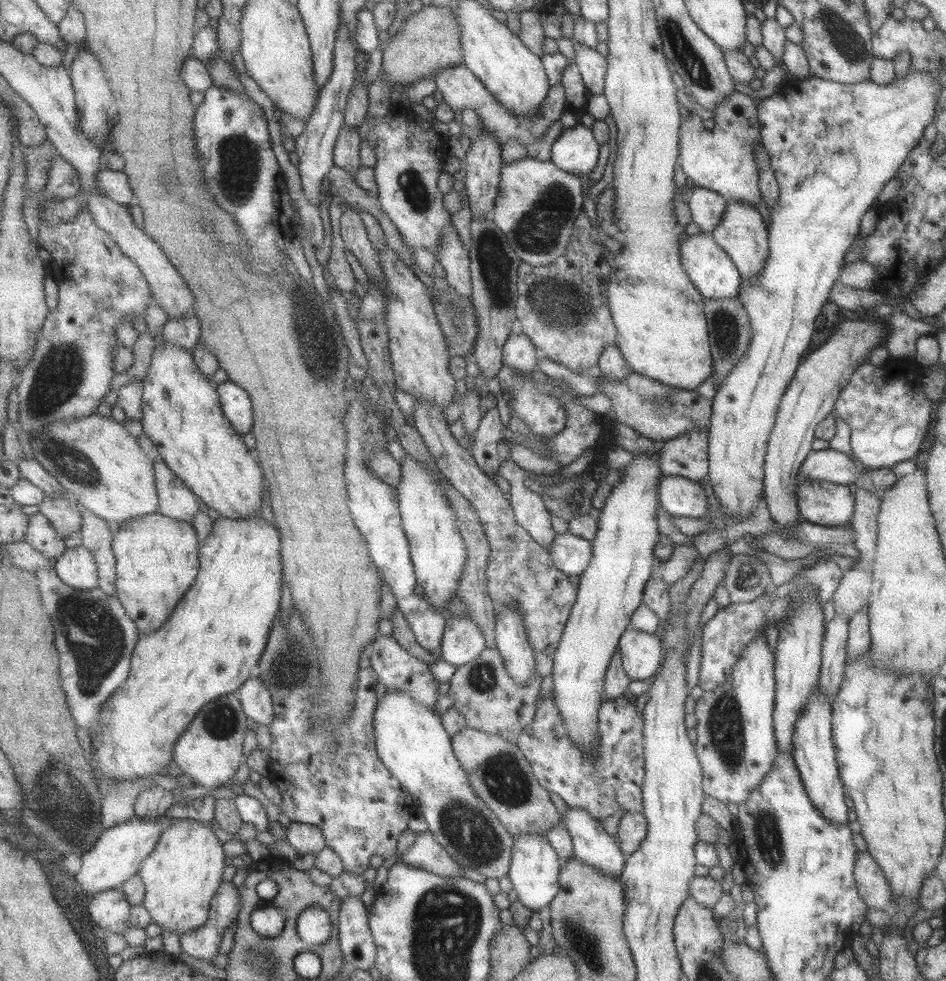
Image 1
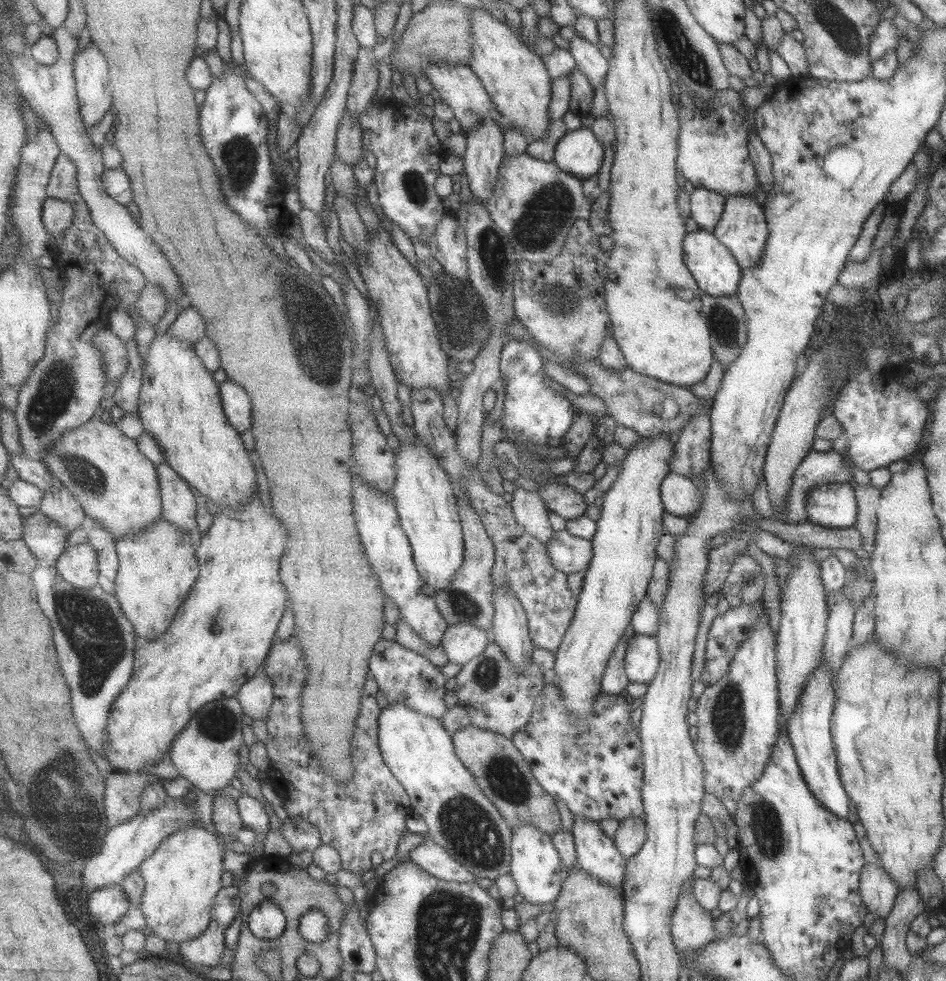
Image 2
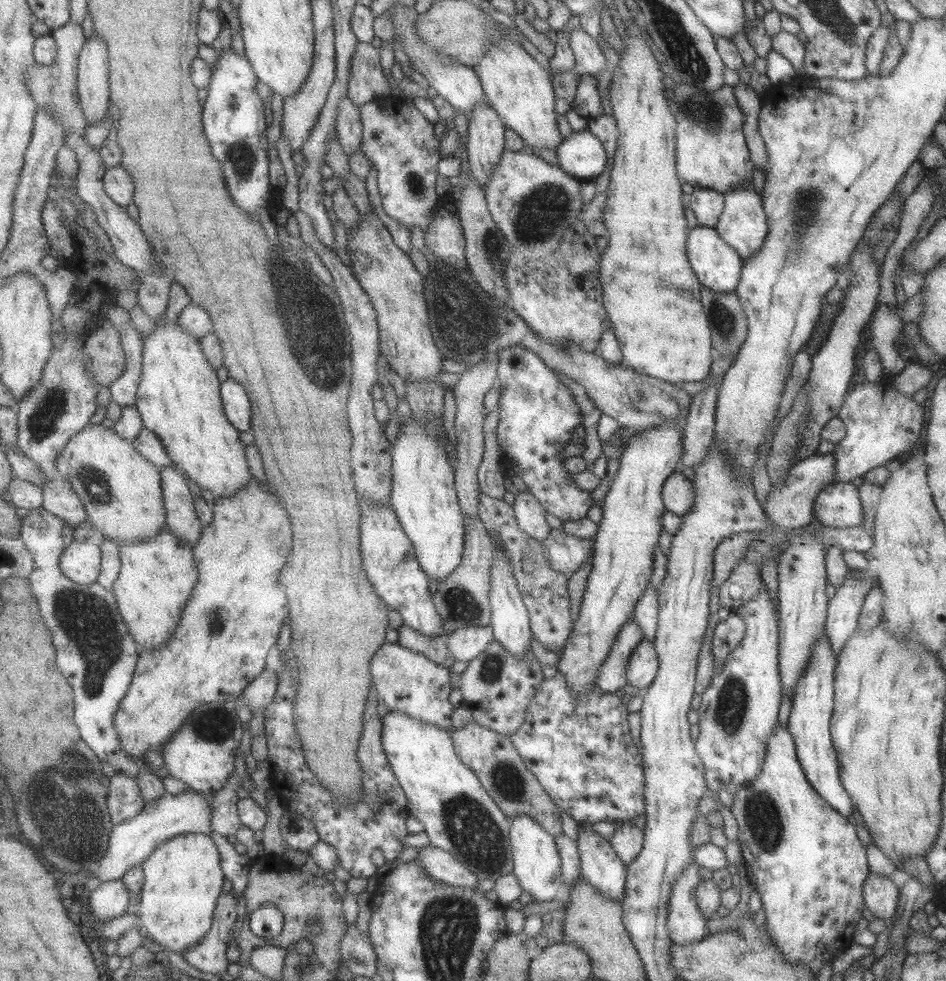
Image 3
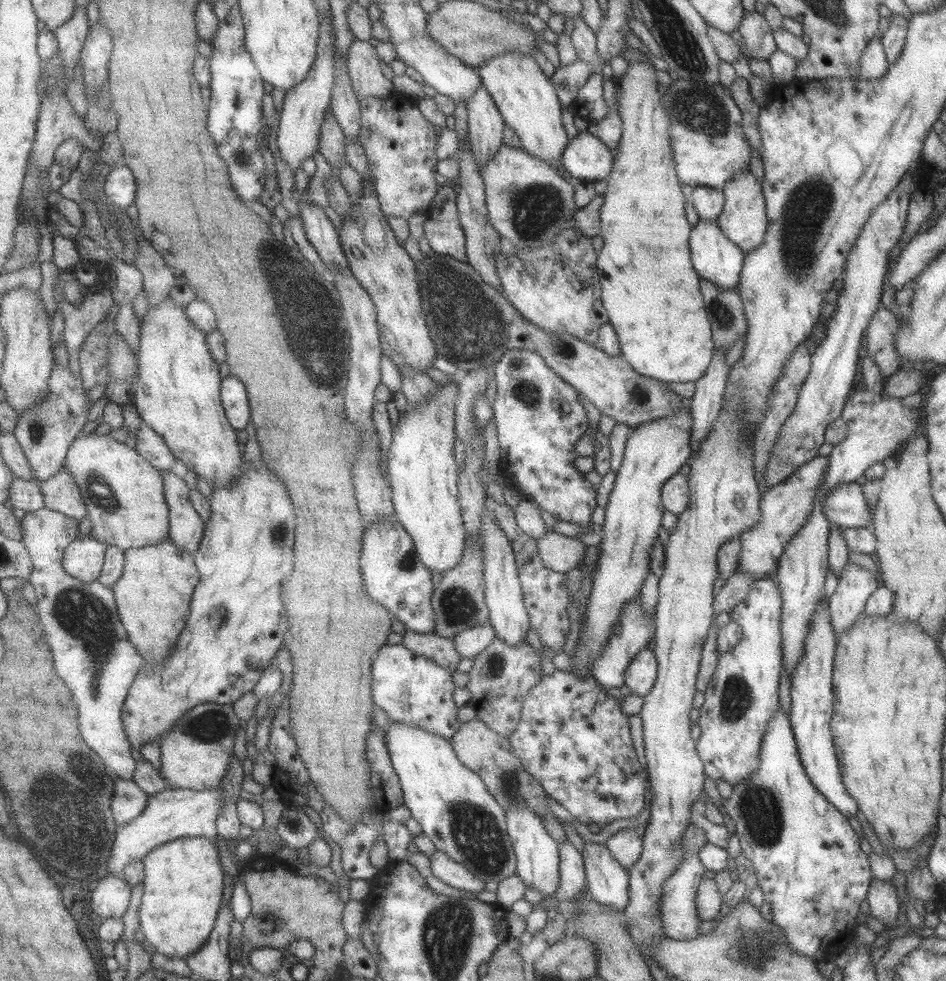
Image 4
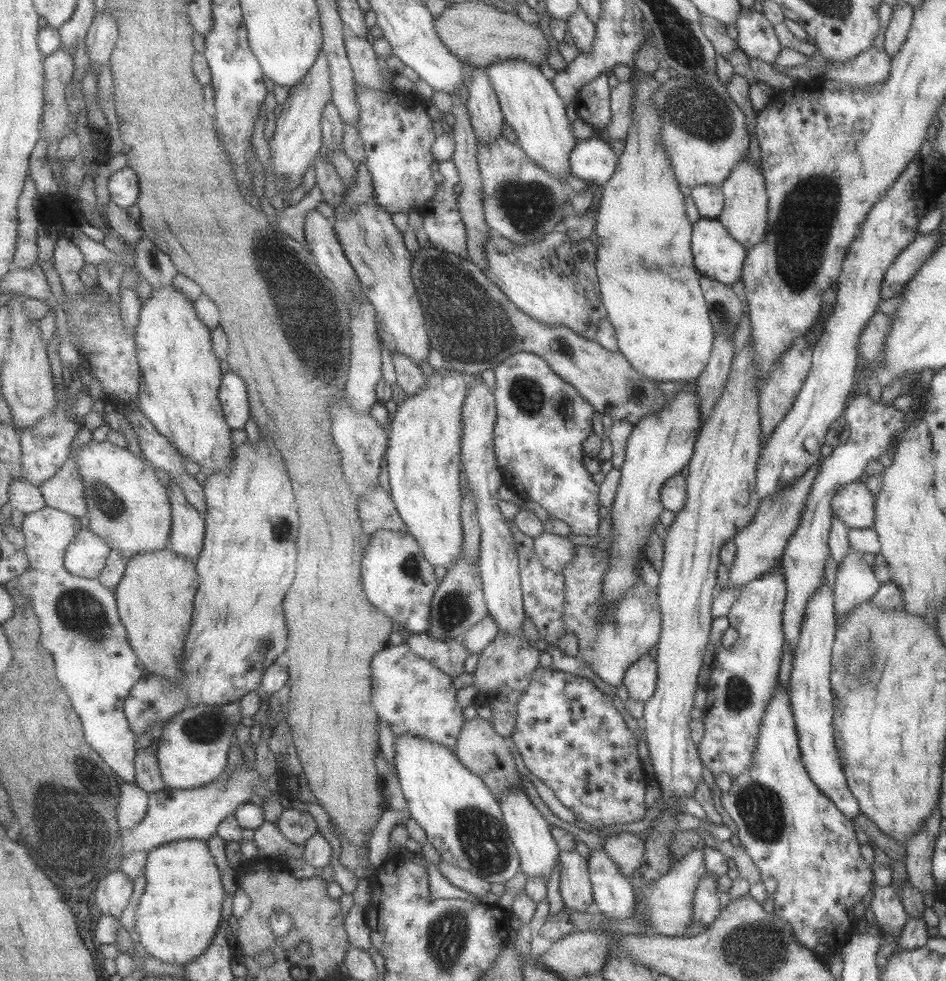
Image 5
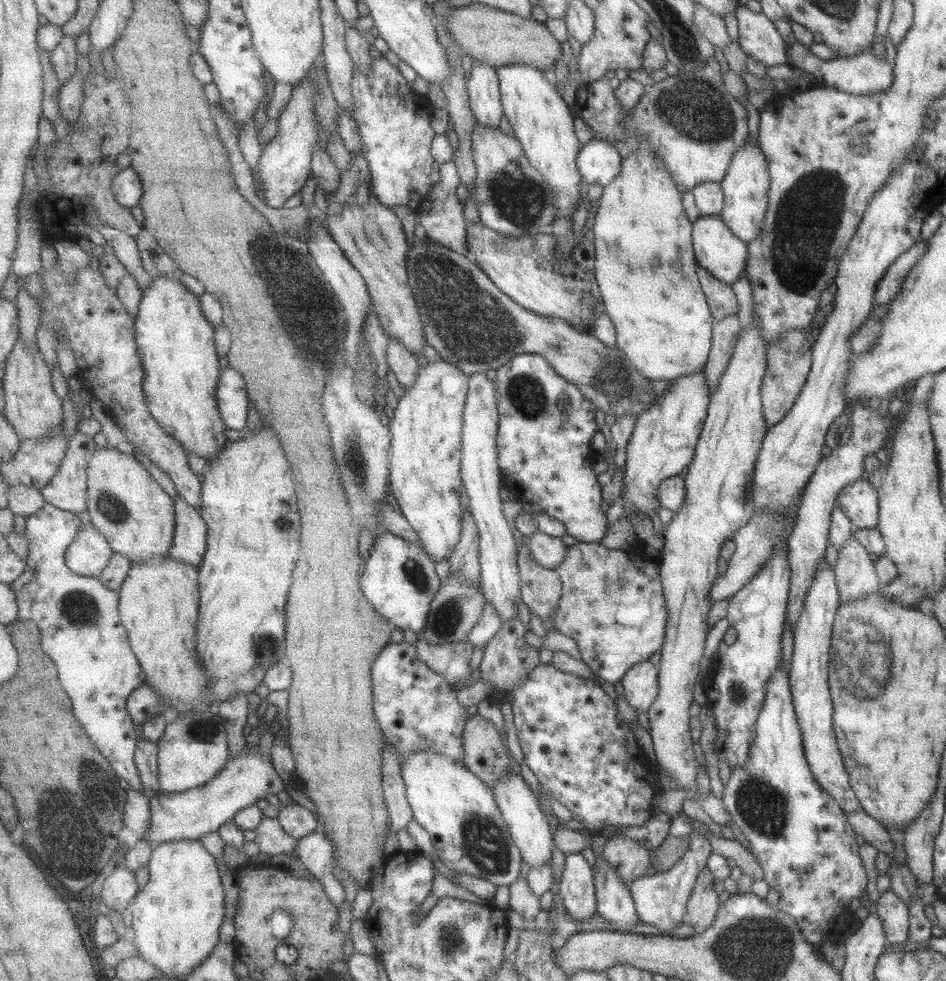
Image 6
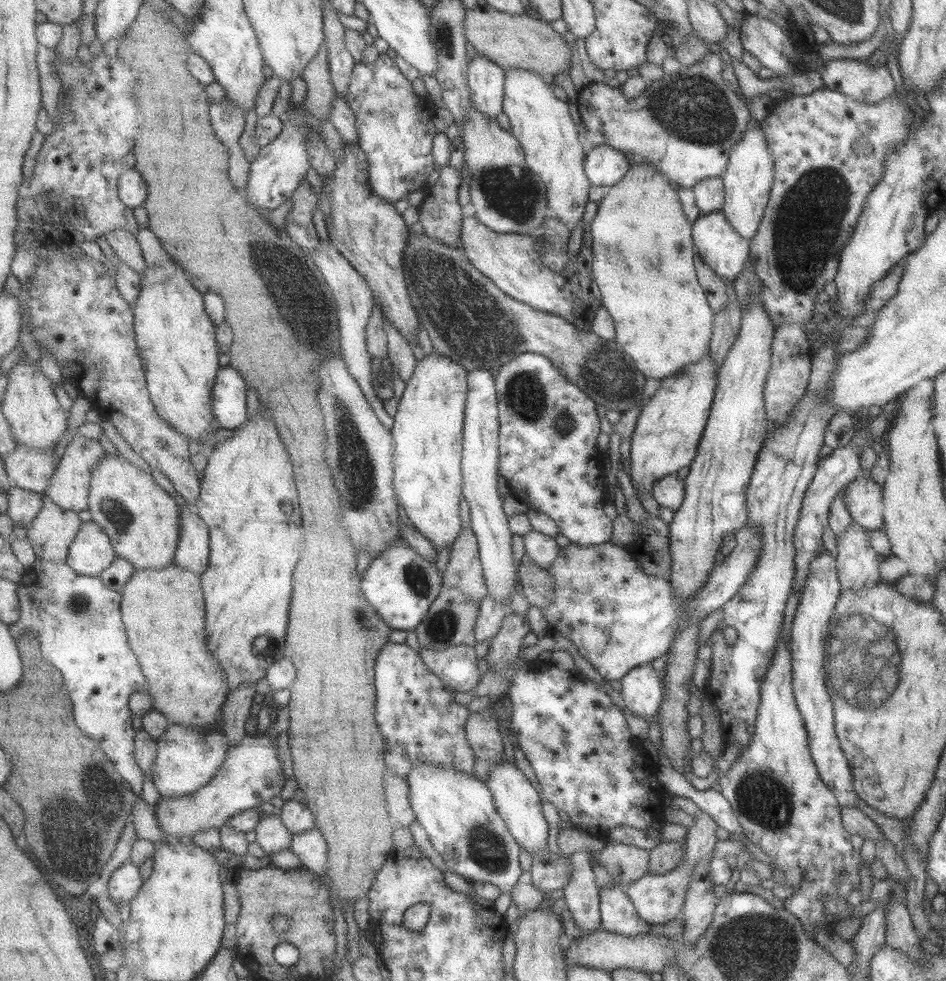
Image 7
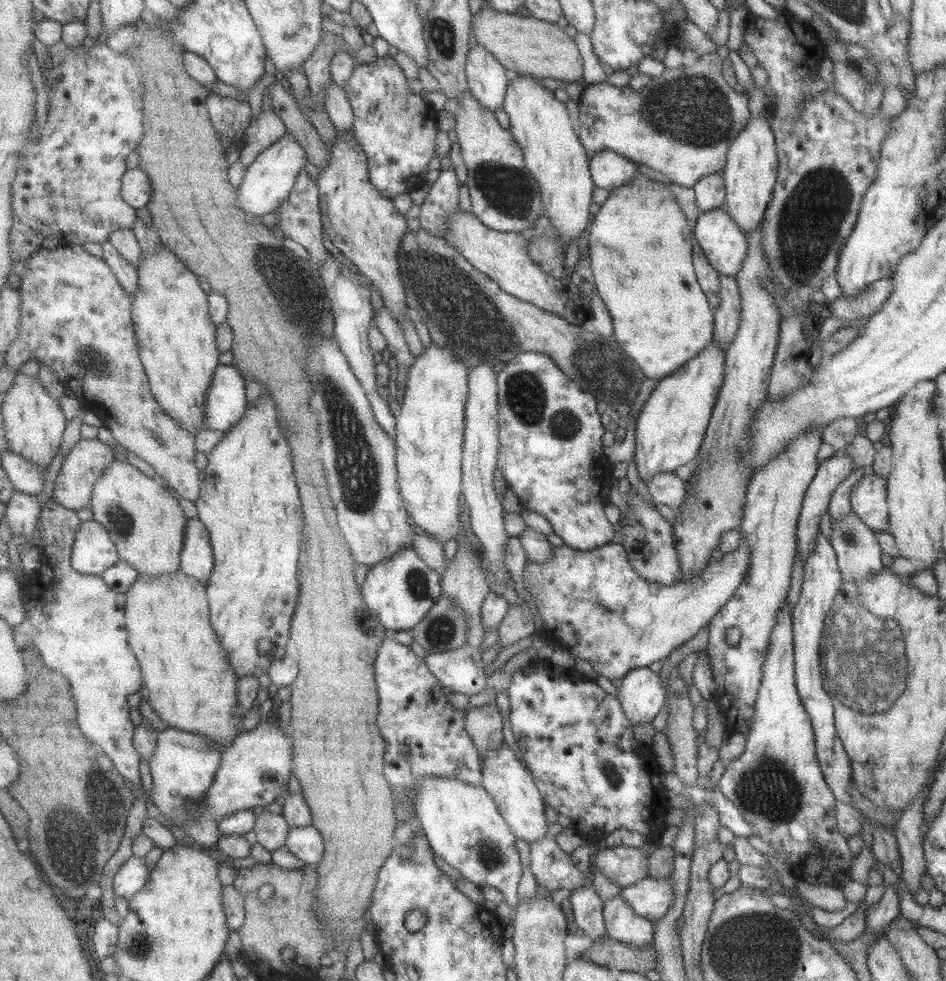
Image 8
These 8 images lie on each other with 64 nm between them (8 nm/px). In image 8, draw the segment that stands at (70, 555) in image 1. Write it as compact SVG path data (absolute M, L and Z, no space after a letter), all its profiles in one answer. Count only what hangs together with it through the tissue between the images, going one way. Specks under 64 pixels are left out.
M95 519L83 522L74 546L74 568L89 575L103 575L120 559L118 545L110 529Z

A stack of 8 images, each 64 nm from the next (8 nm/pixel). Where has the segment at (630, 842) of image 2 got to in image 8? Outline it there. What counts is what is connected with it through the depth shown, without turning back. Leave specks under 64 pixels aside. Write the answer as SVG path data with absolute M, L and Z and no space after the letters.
M623 845L616 847L607 846L604 849L600 849L592 859L592 869L594 871L600 870L602 874L606 875L606 878L610 879L610 882L616 882L623 888L649 876L649 856L638 848Z

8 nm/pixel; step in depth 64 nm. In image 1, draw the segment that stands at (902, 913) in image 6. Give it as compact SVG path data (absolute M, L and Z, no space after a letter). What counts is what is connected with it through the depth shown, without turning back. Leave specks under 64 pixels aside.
M866 852L857 855L854 866L854 878L858 887L858 894L864 900L867 908L889 909L892 900L890 883L884 877L884 871Z

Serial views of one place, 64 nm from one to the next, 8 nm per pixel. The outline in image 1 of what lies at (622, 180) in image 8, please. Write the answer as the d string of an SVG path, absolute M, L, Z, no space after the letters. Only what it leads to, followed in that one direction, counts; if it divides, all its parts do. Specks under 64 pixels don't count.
M583 122L564 129L552 146L552 160L560 168L585 176L598 164L601 144Z

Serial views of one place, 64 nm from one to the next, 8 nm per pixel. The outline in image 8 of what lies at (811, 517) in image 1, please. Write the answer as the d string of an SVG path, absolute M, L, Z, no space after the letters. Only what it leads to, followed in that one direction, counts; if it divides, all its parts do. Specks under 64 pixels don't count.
M874 473L864 475L850 490L852 512L875 531L886 531L890 527L886 486L886 479Z

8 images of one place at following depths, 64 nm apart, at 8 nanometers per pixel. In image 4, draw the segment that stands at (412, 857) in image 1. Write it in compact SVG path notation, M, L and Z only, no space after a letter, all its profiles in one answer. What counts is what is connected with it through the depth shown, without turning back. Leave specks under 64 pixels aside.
M437 851L431 858L434 872L448 884L460 890L475 892L479 895L486 890L488 884L485 880L476 876L476 873L472 872L464 864L453 860L446 852Z

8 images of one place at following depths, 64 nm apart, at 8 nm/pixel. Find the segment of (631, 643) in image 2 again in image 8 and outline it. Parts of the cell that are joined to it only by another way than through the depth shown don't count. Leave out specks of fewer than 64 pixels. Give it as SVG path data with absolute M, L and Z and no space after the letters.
M649 667L636 668L626 675L619 695L628 720L636 725L653 723L667 703L662 678Z

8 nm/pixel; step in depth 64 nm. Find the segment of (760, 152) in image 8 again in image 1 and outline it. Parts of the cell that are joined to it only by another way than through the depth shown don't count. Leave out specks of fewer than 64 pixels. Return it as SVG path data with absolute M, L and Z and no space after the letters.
M728 201L722 221L711 234L714 241L730 256L743 281L755 280L764 269L769 256L769 229L757 207L742 201Z

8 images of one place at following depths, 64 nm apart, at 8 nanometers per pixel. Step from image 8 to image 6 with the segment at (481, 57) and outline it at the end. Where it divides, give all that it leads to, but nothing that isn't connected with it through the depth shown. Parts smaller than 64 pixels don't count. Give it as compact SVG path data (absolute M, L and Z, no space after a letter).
M474 61L469 89L477 123L494 129L501 127L505 106L498 67L490 63Z

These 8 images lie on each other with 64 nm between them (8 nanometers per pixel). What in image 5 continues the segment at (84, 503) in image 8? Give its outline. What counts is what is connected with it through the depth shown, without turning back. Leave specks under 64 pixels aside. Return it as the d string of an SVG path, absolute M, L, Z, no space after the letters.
M82 428L72 451L72 457L60 469L55 478L48 480L41 488L47 503L63 512L72 514L78 518L90 513L88 495L86 495L86 485L82 476L82 467L78 465L78 454L82 448L92 444L94 440L94 430Z

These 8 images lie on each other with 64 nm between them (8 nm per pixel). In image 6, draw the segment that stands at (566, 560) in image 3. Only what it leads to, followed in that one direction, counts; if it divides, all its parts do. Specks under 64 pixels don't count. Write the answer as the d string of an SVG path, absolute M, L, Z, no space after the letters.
M540 530L534 535L528 537L530 548L536 556L536 560L540 561L546 568L558 570L558 567L566 561L570 546L564 542L560 536L554 536Z

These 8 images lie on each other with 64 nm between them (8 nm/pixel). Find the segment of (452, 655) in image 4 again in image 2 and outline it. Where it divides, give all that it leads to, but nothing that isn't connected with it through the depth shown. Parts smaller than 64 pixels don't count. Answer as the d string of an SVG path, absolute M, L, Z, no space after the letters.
M402 616L398 625L398 638L397 641L400 644L406 646L406 648L414 649L416 652L422 653L430 660L435 661L438 665L446 666L450 664L450 657L448 657L448 651L444 648L444 645L432 645L418 634L418 631Z

